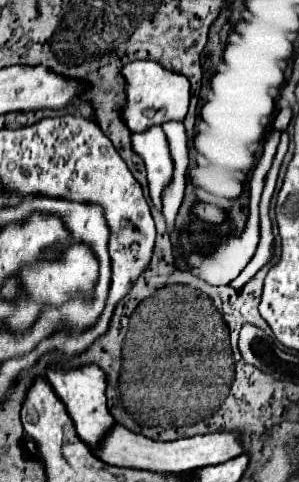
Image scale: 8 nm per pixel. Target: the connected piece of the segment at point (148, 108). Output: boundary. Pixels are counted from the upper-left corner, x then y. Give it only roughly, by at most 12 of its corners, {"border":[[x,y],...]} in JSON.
{"border":[[154,61],[120,69],[120,111],[140,133],[188,113],[190,83]]}

